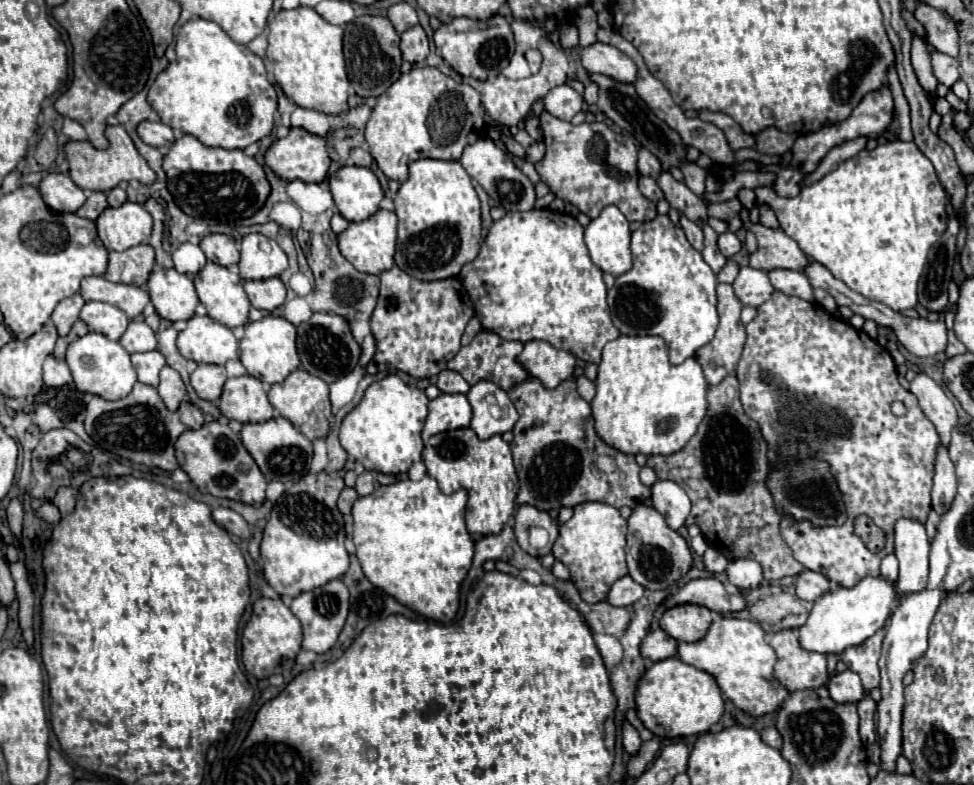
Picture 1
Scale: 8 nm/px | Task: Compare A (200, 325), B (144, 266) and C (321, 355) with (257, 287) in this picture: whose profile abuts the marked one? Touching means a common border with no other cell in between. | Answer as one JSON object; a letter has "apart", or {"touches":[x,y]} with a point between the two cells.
{"A":"apart","B":"apart","C":"apart"}

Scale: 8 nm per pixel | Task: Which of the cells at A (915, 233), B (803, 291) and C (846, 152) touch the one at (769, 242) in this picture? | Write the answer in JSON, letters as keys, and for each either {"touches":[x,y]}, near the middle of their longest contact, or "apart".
{"A":{"touches":[796,242]},"B":{"touches":[786,269]},"C":"apart"}

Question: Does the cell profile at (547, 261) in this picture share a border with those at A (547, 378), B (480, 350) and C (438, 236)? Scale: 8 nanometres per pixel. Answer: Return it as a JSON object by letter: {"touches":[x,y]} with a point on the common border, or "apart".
{"A":{"touches":[555,347]},"B":{"touches":[502,337]},"C":{"touches":[472,259]}}

